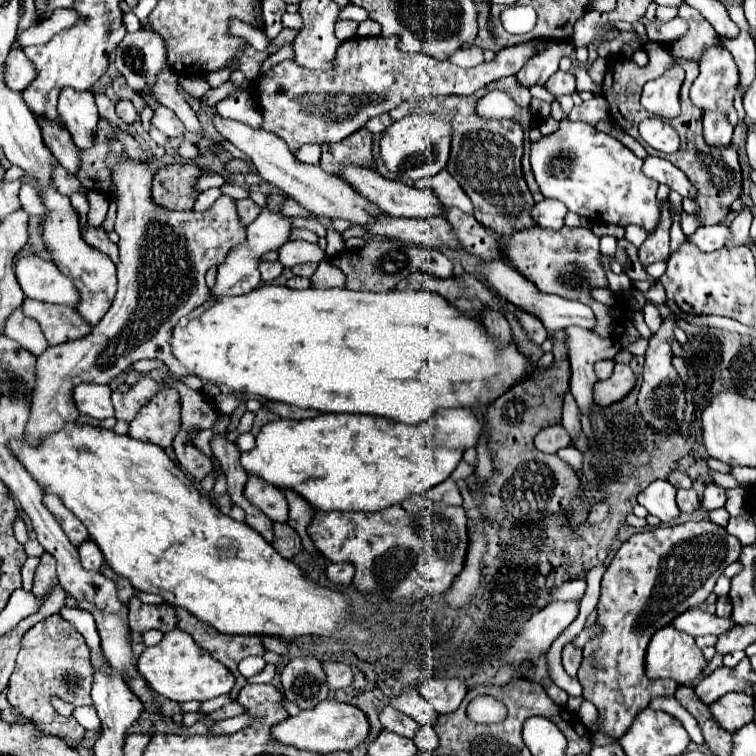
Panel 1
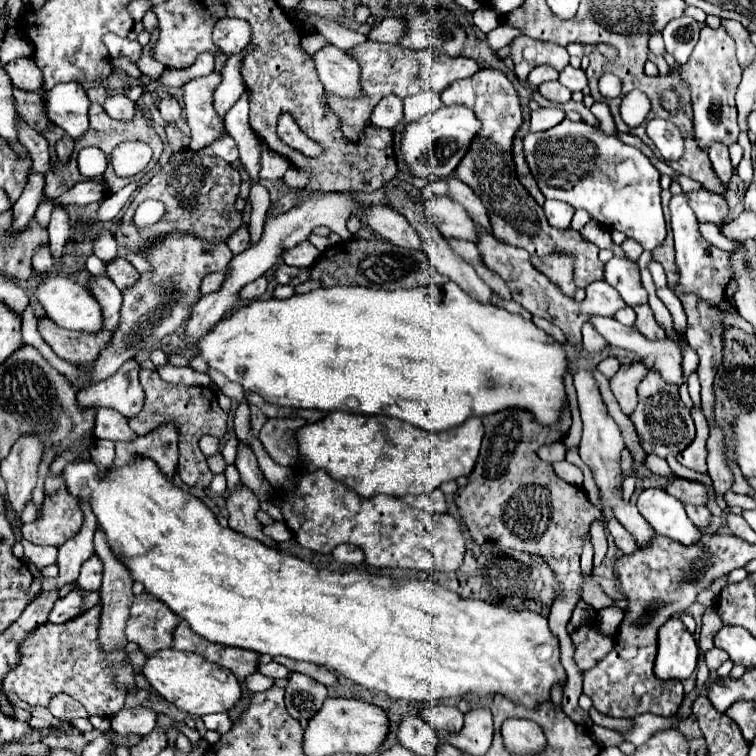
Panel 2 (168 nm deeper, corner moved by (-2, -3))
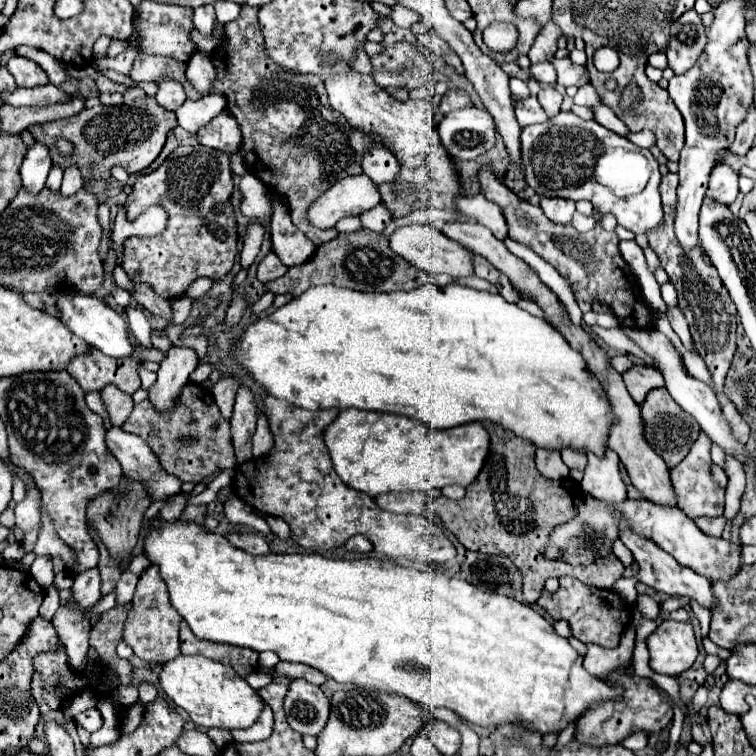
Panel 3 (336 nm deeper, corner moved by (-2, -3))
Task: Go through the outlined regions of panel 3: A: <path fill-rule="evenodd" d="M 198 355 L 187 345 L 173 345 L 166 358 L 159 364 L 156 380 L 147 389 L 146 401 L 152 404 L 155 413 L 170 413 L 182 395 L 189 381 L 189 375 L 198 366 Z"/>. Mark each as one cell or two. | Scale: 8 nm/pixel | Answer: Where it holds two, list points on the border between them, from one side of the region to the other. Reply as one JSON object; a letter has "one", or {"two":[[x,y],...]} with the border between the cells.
{"A":"one"}

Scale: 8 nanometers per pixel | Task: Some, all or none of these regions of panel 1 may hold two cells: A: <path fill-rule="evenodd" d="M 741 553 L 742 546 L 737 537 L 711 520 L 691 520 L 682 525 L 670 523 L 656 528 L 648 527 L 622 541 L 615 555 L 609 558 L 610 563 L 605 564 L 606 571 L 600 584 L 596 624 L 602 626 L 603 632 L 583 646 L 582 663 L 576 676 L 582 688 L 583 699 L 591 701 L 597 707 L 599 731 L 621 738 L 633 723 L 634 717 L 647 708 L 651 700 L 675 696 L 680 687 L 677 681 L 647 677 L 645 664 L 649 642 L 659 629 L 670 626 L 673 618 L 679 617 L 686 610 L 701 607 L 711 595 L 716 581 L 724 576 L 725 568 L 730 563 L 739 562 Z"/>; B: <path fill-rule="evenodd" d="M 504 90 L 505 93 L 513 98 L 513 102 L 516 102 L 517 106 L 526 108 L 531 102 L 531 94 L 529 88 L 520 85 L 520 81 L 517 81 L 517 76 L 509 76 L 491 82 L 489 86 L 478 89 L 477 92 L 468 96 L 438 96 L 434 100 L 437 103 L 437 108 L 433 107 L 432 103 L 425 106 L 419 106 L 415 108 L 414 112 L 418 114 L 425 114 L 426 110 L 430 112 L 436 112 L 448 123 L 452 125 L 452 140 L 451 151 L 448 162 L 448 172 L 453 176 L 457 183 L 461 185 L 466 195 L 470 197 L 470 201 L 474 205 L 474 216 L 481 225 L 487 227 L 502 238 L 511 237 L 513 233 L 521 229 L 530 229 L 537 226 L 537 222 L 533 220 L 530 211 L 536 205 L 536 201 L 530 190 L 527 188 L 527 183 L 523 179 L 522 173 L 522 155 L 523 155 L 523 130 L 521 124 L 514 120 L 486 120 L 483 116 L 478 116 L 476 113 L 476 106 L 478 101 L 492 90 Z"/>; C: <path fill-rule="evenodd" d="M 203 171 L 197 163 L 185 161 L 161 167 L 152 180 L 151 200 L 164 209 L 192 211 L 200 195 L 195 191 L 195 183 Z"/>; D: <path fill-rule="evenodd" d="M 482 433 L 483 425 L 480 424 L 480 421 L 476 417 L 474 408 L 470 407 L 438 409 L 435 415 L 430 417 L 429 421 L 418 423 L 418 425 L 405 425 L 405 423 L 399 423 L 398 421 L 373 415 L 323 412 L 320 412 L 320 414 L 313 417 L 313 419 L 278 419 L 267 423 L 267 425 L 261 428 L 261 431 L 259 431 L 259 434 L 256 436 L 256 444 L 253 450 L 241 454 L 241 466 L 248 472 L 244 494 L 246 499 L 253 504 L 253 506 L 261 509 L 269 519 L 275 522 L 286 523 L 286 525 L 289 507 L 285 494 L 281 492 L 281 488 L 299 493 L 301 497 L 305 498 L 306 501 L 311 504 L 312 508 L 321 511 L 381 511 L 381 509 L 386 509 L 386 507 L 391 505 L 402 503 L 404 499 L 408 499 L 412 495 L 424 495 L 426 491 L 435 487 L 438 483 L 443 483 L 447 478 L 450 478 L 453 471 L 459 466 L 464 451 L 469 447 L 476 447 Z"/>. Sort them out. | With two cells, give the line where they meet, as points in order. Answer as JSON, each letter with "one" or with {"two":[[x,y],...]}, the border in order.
{"A":"one","B":"one","C":"one","D":{"two":[[248,473],[252,472],[261,479],[280,488]]}}

